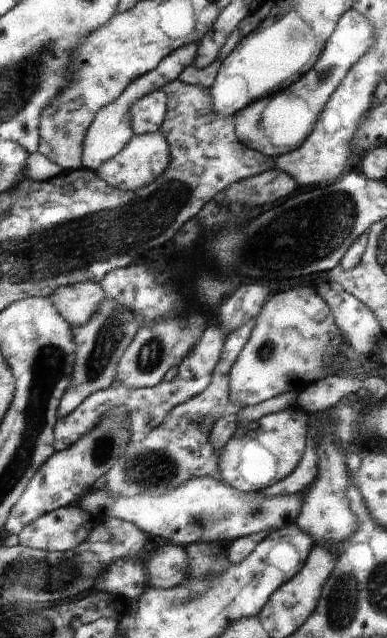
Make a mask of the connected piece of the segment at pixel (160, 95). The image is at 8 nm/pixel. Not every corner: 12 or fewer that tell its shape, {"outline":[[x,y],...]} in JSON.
{"outline":[[150,91],[131,107],[134,134],[157,133],[168,97]]}

